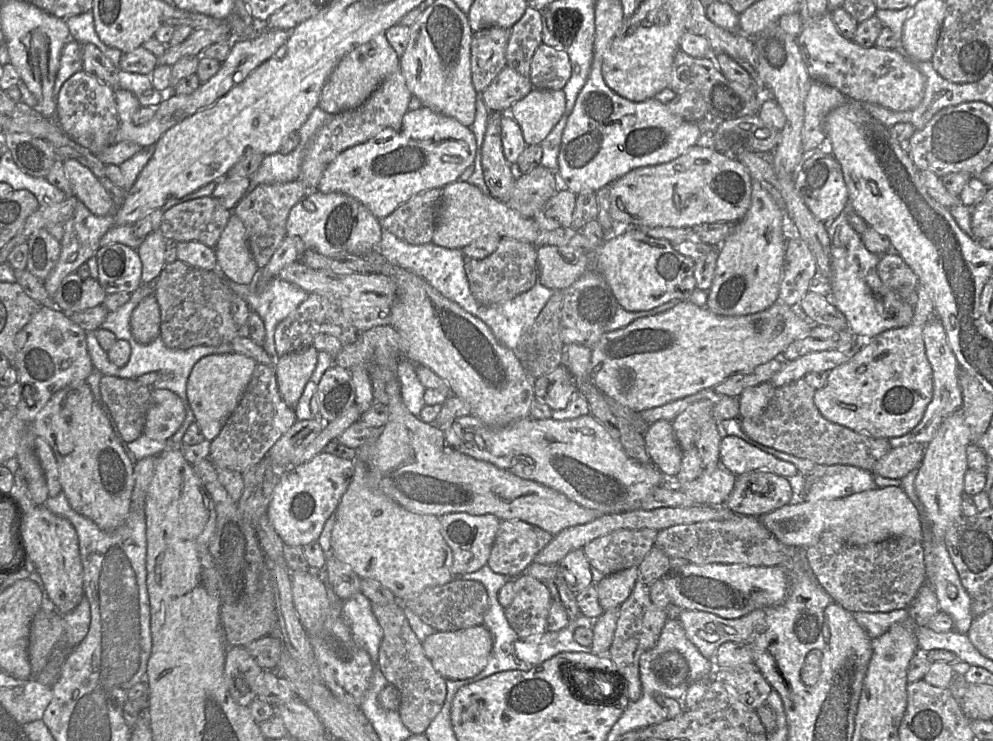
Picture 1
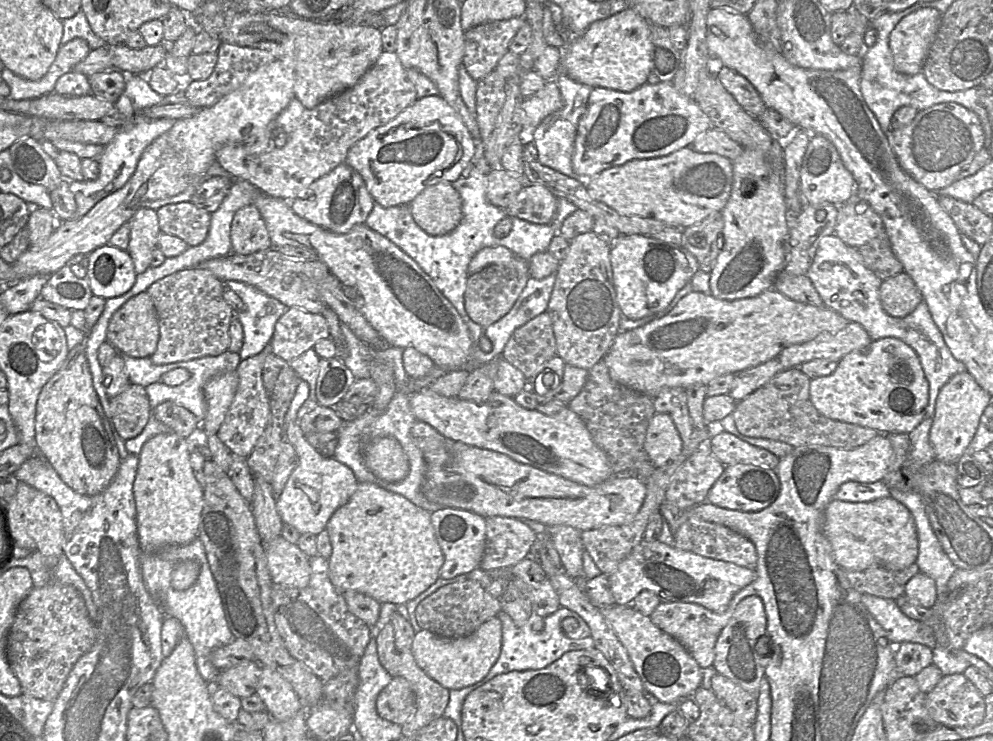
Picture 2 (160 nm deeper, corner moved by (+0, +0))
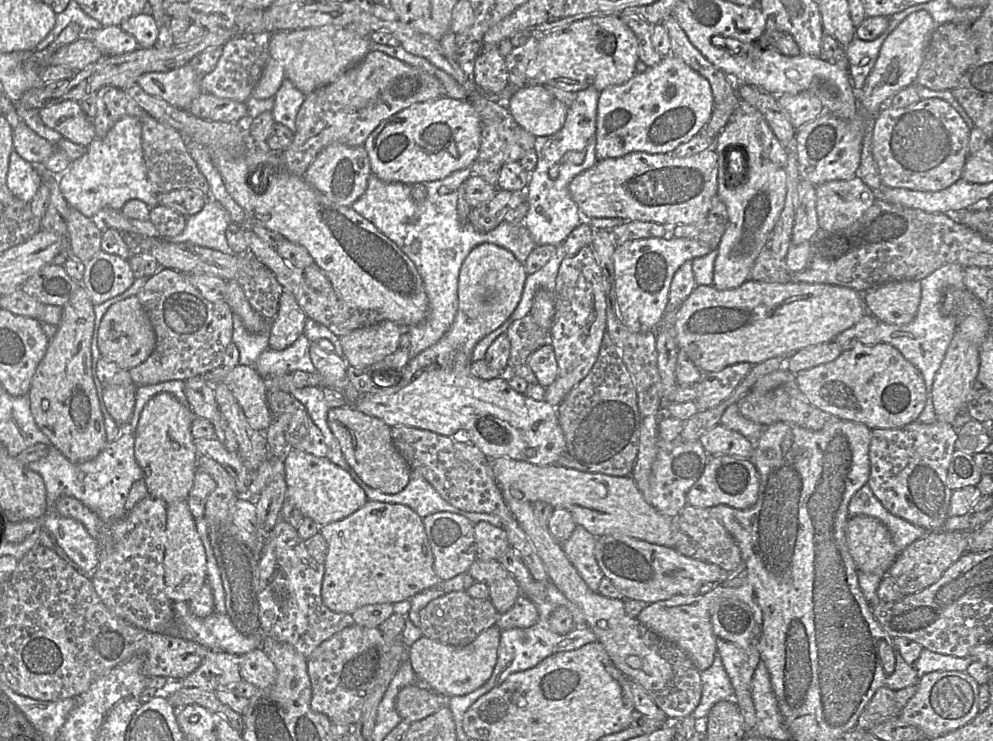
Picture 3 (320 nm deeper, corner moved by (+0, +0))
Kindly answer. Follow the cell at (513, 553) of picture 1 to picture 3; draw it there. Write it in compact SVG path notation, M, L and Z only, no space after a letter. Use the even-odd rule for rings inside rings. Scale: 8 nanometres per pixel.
M486 521L474 525L474 537L476 559L479 560L497 560L508 547L511 547L505 530Z

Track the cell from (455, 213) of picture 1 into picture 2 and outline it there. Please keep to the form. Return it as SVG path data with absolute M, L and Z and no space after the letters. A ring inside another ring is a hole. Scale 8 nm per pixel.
M451 183L426 187L409 207L416 224L431 236L448 234L463 217L461 196Z

